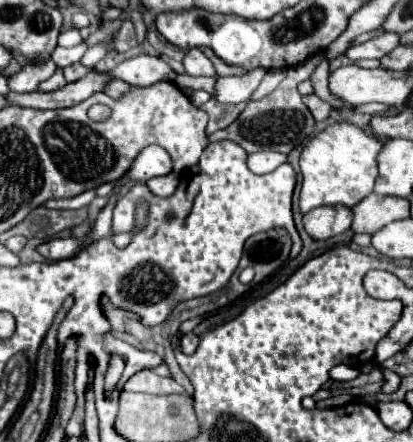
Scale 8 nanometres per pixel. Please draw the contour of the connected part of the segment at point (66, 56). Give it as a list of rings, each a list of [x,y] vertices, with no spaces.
[[[82,42],[80,46],[74,46],[74,48],[56,48],[54,52],[52,52],[52,58],[54,58],[54,62],[60,66],[60,68],[66,68],[66,66],[70,66],[70,64],[76,64],[76,62],[80,62],[80,58],[82,58],[82,54],[88,50],[88,46]]]

